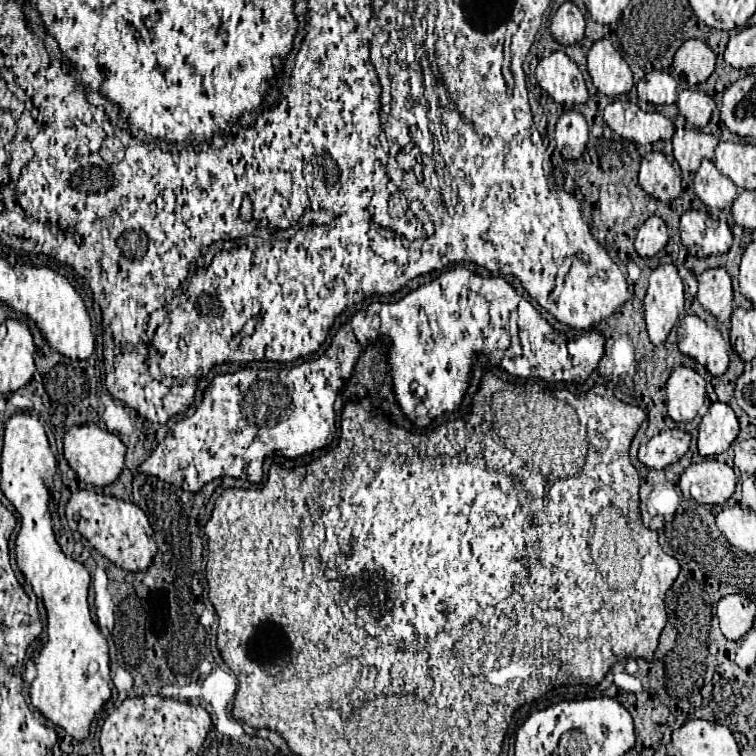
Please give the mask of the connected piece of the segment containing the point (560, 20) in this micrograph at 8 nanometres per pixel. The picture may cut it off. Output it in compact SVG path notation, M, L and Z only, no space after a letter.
M572 1L560 5L550 21L550 33L560 45L576 45L584 39L584 15Z

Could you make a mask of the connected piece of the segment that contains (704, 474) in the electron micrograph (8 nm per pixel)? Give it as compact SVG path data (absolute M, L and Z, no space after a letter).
M706 459L692 463L680 475L680 489L700 505L722 505L728 501L736 487L736 475L730 465Z

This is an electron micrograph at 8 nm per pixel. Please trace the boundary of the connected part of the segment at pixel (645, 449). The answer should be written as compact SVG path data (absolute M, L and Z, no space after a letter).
M666 429L648 439L638 449L638 459L650 469L664 469L676 463L690 447L690 433L682 429Z

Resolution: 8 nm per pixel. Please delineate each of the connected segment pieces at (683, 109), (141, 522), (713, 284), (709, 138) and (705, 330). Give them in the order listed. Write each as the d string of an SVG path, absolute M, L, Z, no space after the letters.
M684 89L680 91L678 99L676 101L680 113L696 127L704 127L710 117L712 117L712 111L716 109L716 103L714 99L704 93L704 91L696 91L696 89Z
M90 489L74 491L66 503L66 519L76 521L78 531L90 541L90 545L112 563L128 571L144 571L156 553L156 539L146 513L128 501L112 495L102 495Z
M724 267L706 269L698 277L698 301L718 321L728 321L732 315L732 283Z
M676 129L674 137L674 159L680 163L684 173L694 173L700 167L702 159L712 159L718 139L710 133L696 129Z
M686 315L682 319L678 349L704 365L710 375L722 375L728 369L728 353L720 331L698 315Z

